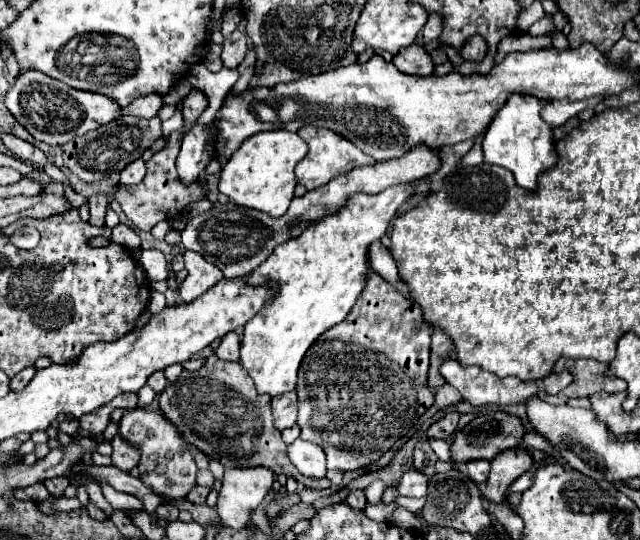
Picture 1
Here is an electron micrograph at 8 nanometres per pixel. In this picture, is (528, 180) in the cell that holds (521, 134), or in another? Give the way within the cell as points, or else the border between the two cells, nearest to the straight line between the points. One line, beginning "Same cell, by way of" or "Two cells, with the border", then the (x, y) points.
Same cell, by way of (527, 157)

